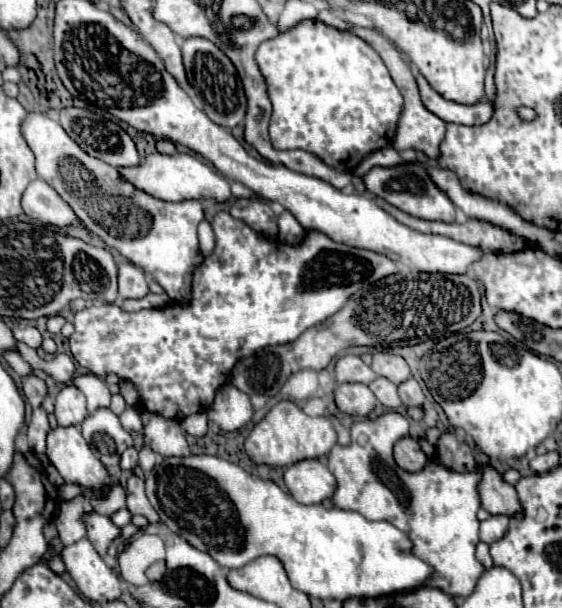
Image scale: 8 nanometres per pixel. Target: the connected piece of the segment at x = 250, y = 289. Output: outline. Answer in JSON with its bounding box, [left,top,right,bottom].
[69,212,397,420]

